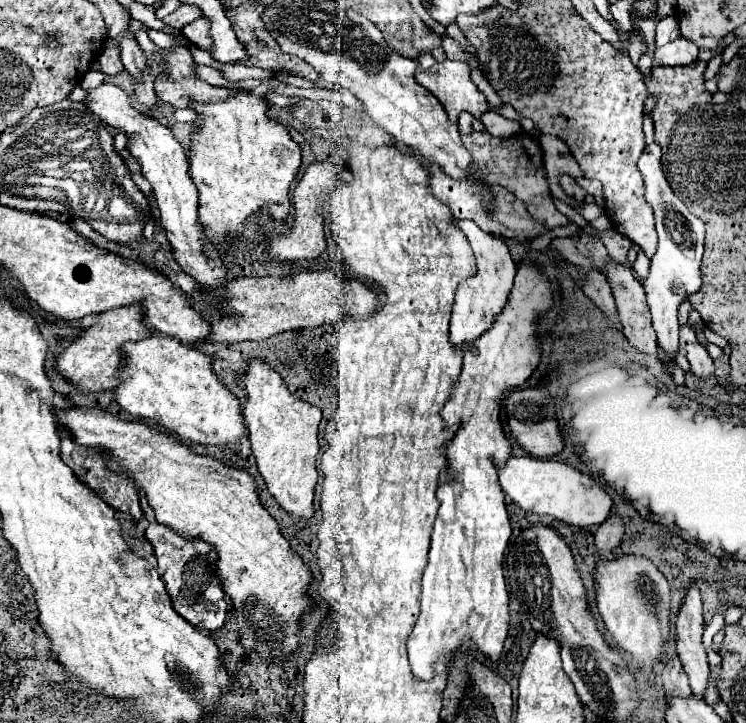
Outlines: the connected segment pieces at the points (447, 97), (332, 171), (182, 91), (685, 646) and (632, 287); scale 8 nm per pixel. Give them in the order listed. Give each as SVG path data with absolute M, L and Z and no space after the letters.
M462 61L434 63L430 69L420 71L416 81L424 85L444 107L450 121L458 123L462 111L482 121L482 115L490 111L490 105L482 91L470 79L470 67Z
M324 161L324 163L312 163L304 175L300 177L300 181L296 183L296 187L290 193L290 201L292 205L292 229L286 235L276 235L268 241L268 255L274 259L282 259L282 261L302 261L302 259L316 259L324 249L326 249L326 239L324 239L324 203L334 185L338 181L338 171L332 163Z
M156 75L156 83L154 83L154 91L156 95L174 105L174 107L188 107L188 101L210 101L210 99L224 99L230 95L228 89L222 87L212 87L206 81L200 81L196 77L188 77L188 79L180 79L180 81L172 81L170 75Z
M692 581L688 587L688 593L678 609L676 651L690 677L692 693L698 699L702 699L702 693L704 693L706 681L708 681L708 673L710 673L706 651L702 647L702 631L704 631L702 599L700 599L696 581Z
M610 261L608 267L608 277L626 339L636 351L656 355L656 331L650 321L650 309L646 303L644 287L634 279L630 267L620 265L616 261Z

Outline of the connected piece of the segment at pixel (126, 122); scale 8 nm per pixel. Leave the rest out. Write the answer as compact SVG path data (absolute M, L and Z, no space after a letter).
M102 83L98 89L90 91L88 99L86 99L86 107L90 107L90 111L94 115L98 115L106 125L110 125L130 137L130 143L136 149L130 153L138 159L138 163L142 167L142 175L152 185L154 199L160 209L160 227L164 229L164 233L174 249L174 259L178 261L182 271L198 283L198 291L200 289L224 291L222 287L226 287L226 269L218 269L216 263L206 253L202 253L204 245L208 245L208 243L204 243L202 231L198 225L198 207L200 207L198 205L198 189L194 187L194 181L188 175L186 153L180 147L180 143L174 139L174 135L168 127L164 127L158 121L136 111L130 103L132 101L130 101L128 93L118 89L116 85L110 85L110 83Z

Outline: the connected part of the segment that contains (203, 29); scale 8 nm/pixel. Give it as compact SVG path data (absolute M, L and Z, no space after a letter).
M200 17L196 21L192 21L190 25L186 25L182 29L182 35L196 47L200 49L210 49L212 41L210 41L210 35L208 35L208 29L210 29L210 21L206 17Z

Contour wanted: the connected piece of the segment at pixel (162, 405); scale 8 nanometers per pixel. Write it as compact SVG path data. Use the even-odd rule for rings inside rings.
M152 335L136 343L122 345L124 361L118 371L120 383L114 387L116 403L130 415L152 419L172 429L182 441L228 445L246 433L238 399L212 373L212 357L198 349L184 347L168 335Z

